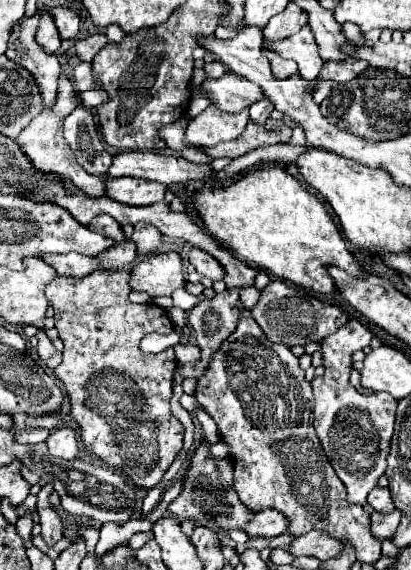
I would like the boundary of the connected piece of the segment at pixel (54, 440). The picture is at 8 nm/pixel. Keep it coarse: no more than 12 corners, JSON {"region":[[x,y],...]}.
{"region":[[68,427],[52,431],[46,443],[60,459],[80,453],[76,433]]}

